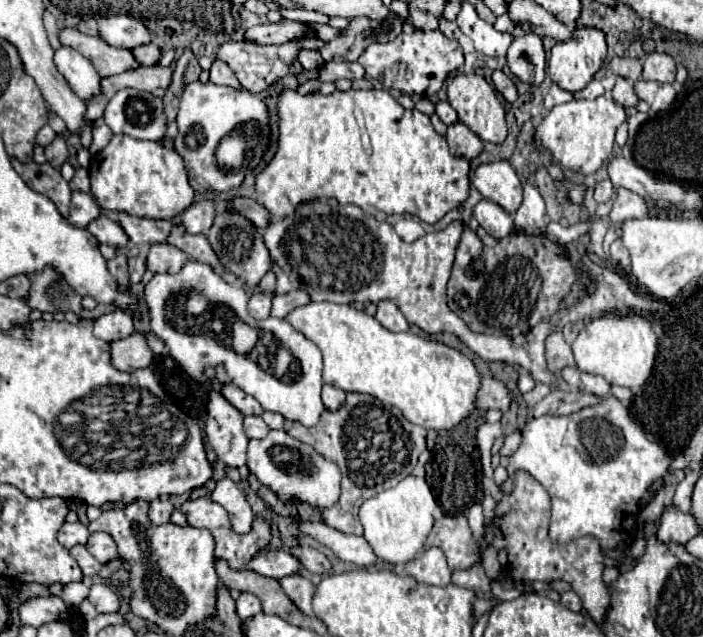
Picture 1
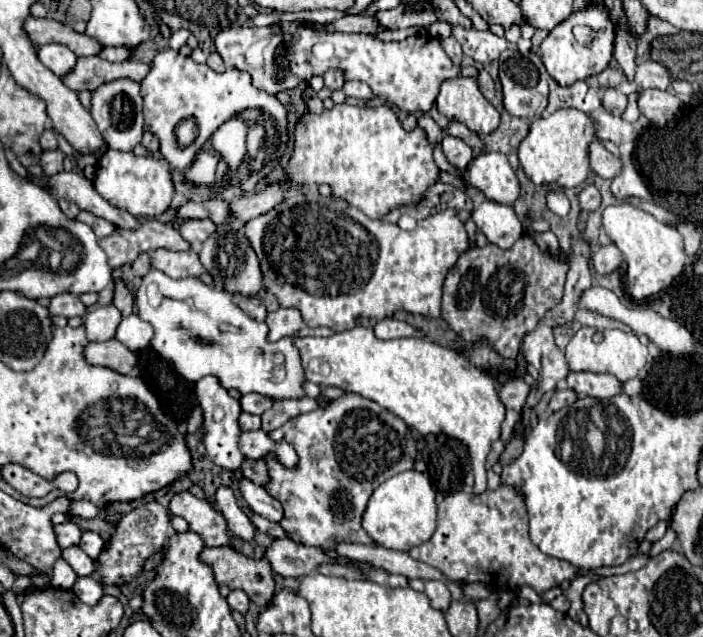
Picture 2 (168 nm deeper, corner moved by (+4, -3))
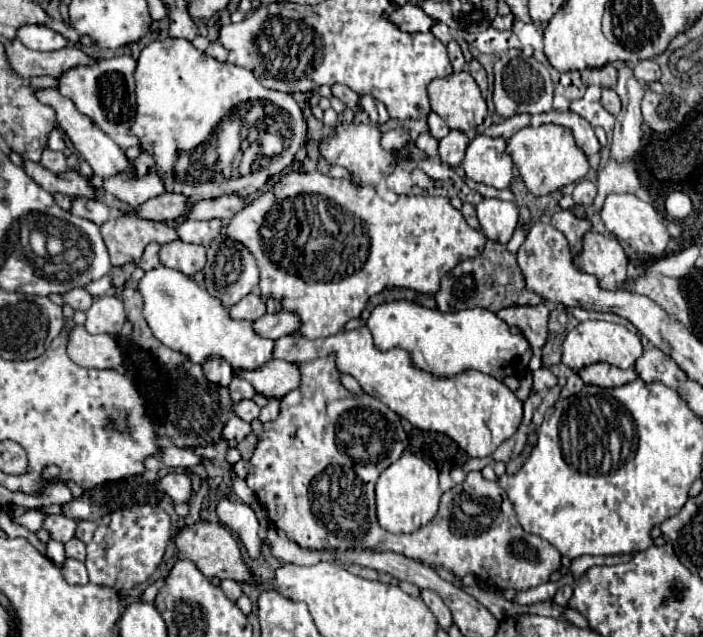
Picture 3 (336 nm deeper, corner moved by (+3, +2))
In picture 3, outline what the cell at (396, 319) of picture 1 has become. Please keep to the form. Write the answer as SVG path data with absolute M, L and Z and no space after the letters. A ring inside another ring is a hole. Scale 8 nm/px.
M409 301L381 303L373 309L367 327L373 333L375 347L381 351L401 347L411 351L413 363L437 377L451 377L463 369L477 369L495 379L509 375L521 377L531 359L531 347L523 335L513 335L505 321L485 309L465 309L441 313Z

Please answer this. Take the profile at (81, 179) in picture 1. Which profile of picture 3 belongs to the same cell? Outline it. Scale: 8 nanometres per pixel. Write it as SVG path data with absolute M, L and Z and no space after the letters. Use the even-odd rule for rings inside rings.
M25 161L23 165L25 173L37 181L37 185L41 185L45 191L49 193L63 193L69 197L85 197L85 199L95 199L101 201L97 197L95 187L91 187L89 179L79 175L77 171L65 171L65 173L53 173L49 169L45 169L41 163L33 163L33 161Z

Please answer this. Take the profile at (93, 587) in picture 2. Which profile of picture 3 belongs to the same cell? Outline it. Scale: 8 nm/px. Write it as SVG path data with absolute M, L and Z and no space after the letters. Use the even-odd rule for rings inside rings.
M67 559L65 565L61 567L63 571L63 577L67 583L71 585L87 585L89 583L89 577L87 577L87 569L81 561L75 561L75 559Z

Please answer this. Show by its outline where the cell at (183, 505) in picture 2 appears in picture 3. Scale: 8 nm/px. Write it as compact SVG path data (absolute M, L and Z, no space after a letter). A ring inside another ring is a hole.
M169 473L169 475L165 475L159 481L159 485L173 499L175 505L191 501L193 491L191 491L191 479L189 479L189 475L185 475L185 473Z

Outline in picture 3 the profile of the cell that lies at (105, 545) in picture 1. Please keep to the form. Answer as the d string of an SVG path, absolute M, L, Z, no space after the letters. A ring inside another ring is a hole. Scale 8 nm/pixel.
M79 521L77 531L75 531L75 537L81 539L83 543L89 543L93 539L95 529L97 529L97 523L95 521Z

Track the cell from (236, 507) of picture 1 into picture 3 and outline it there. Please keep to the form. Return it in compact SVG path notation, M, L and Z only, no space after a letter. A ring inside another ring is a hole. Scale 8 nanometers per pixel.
M221 499L217 505L217 515L225 527L237 531L241 543L245 545L251 559L257 559L261 553L261 539L259 539L259 521L253 509L245 503Z

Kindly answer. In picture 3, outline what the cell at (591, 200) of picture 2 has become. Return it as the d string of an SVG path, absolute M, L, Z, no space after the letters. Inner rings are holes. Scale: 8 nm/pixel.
M583 179L583 181L579 181L579 183L575 185L575 191L573 191L575 203L579 203L579 205L583 205L583 207L589 207L589 205L593 203L595 195L597 195L597 187L595 187L591 181Z

